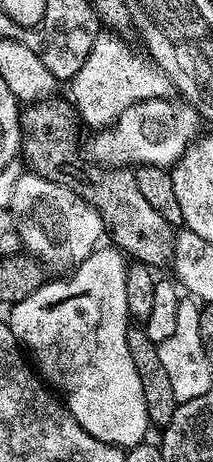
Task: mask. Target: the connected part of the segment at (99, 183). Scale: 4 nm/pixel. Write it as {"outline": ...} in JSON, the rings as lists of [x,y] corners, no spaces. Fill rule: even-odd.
{"outline":[[[55,99],[36,100],[20,111],[22,163],[34,175],[64,184],[73,194],[89,202],[89,206],[101,214],[109,240],[111,236],[110,243],[132,261],[152,266],[170,265],[175,252],[176,229],[165,222],[165,218],[149,206],[149,198],[144,198],[141,190],[137,190],[137,178],[130,167],[104,166],[94,159],[86,160],[79,153],[80,116],[70,99]]]}

